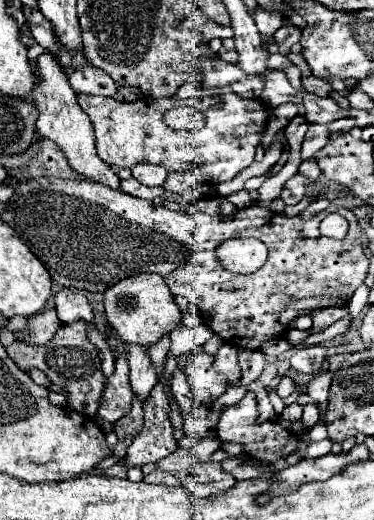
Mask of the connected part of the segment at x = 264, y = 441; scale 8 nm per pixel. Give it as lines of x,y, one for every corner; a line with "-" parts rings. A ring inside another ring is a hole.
246,391
244,399
240,403
226,405
222,409
220,421
218,421
218,427
216,427
216,437
222,443
228,443
228,441
240,443
248,455
256,455
258,449
266,449
268,451
268,457
266,457
268,463
286,457
286,447
288,447
288,455
298,451
298,439
296,439
294,433
286,431
276,421
258,421
258,403
256,403
254,393
250,393
250,391

